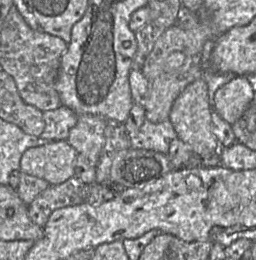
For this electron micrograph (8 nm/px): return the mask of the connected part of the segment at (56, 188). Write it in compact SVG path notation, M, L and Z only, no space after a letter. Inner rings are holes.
M74 176L59 185L50 185L28 206L29 217L43 228L53 211L85 203L88 185Z

